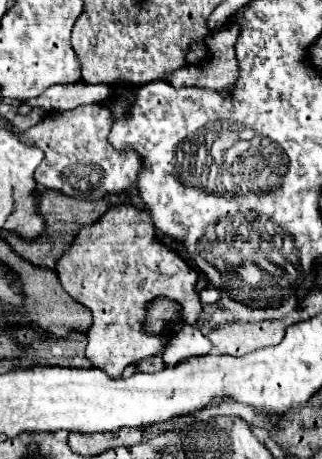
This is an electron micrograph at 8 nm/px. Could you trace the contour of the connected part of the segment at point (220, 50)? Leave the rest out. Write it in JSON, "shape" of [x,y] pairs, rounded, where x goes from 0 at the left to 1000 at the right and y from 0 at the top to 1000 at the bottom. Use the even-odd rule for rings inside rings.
{"shape":[[[711,35],[693,57],[668,61],[643,78],[643,96],[649,96],[643,122],[624,135],[612,135],[612,139],[593,139],[593,144],[562,148],[562,157],[537,157],[537,166],[512,166],[512,179],[519,183],[537,183],[543,192],[606,187],[606,192],[674,196],[674,200],[724,200],[724,192],[736,183],[736,166],[742,166],[736,122],[724,113],[724,96],[736,92],[736,70],[748,70],[748,61],[736,61],[736,52],[724,52],[724,35]]]}

